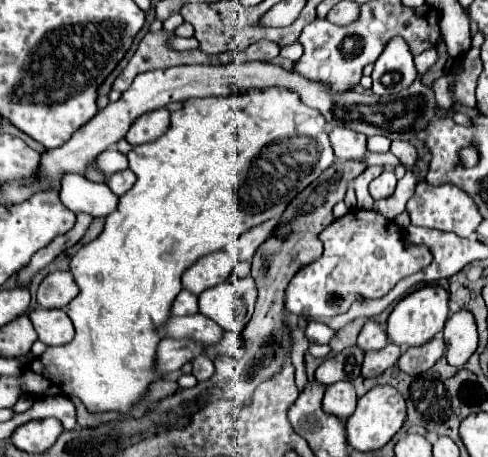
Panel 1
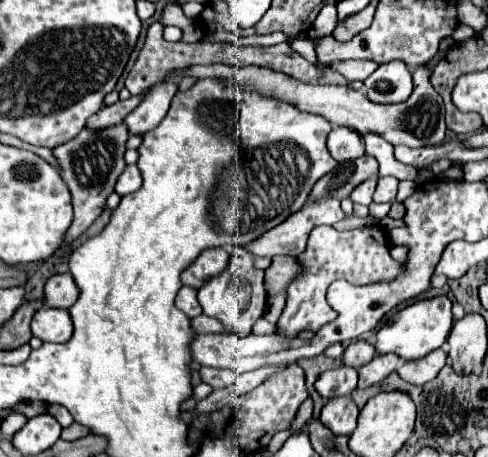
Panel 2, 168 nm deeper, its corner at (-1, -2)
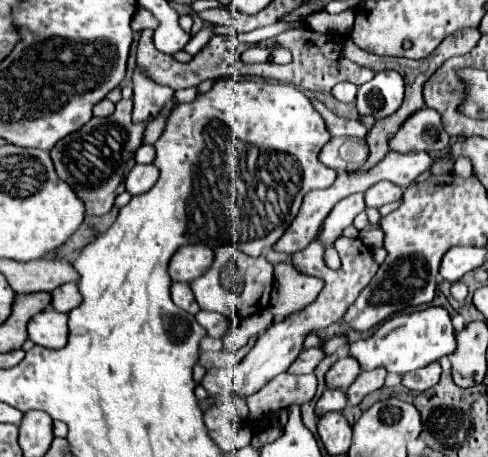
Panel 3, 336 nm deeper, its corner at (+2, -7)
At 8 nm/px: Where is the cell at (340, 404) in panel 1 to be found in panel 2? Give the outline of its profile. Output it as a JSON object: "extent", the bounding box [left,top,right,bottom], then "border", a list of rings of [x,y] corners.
{"extent":[321,397,359,435],"border":[[[333,397],[321,409],[321,423],[333,435],[351,435],[357,425],[359,409],[351,397]]]}

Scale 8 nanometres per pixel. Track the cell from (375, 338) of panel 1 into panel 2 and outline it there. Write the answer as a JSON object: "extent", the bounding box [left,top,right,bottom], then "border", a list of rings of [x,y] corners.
{"extent":[343,341,375,367],"border":[[[355,341],[351,343],[345,353],[343,353],[343,365],[345,367],[363,367],[365,363],[369,363],[375,357],[375,347],[369,345],[367,341]]]}

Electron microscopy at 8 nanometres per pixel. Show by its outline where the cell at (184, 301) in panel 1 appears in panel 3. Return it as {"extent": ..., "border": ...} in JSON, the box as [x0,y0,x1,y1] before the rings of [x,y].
{"extent":[170,282,200,314],"border":[[[172,282],[172,288],[170,288],[170,294],[172,294],[172,300],[178,308],[190,312],[190,314],[198,314],[200,312],[200,306],[198,302],[194,300],[194,294],[190,290],[190,284],[182,284],[182,282]]]}

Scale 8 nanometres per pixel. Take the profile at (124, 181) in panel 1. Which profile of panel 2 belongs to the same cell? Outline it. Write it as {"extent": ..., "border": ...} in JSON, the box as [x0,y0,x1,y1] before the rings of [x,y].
{"extent":[115,165,143,197],"border":[[[127,165],[125,171],[123,171],[123,175],[119,177],[119,181],[115,185],[115,193],[119,193],[121,197],[129,195],[129,193],[137,191],[141,187],[141,183],[143,183],[143,179],[141,179],[139,167],[137,165]]]}

